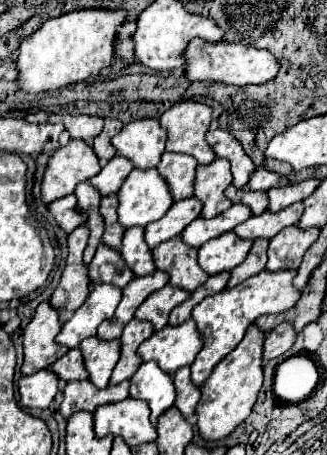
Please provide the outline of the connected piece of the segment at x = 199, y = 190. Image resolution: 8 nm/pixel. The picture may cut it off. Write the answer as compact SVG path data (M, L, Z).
M217 158L211 164L197 168L195 198L203 202L201 218L213 218L231 208L231 202L223 194L229 184L231 184L231 170L227 160Z

